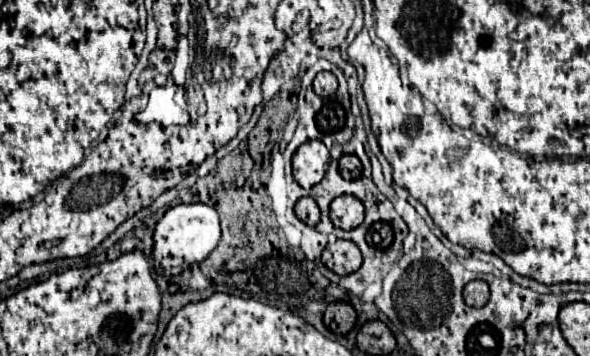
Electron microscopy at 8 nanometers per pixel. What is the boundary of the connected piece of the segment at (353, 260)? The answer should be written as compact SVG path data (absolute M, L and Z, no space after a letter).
M336 239L328 243L322 253L322 263L336 275L354 273L362 265L362 253L356 243L346 239Z

